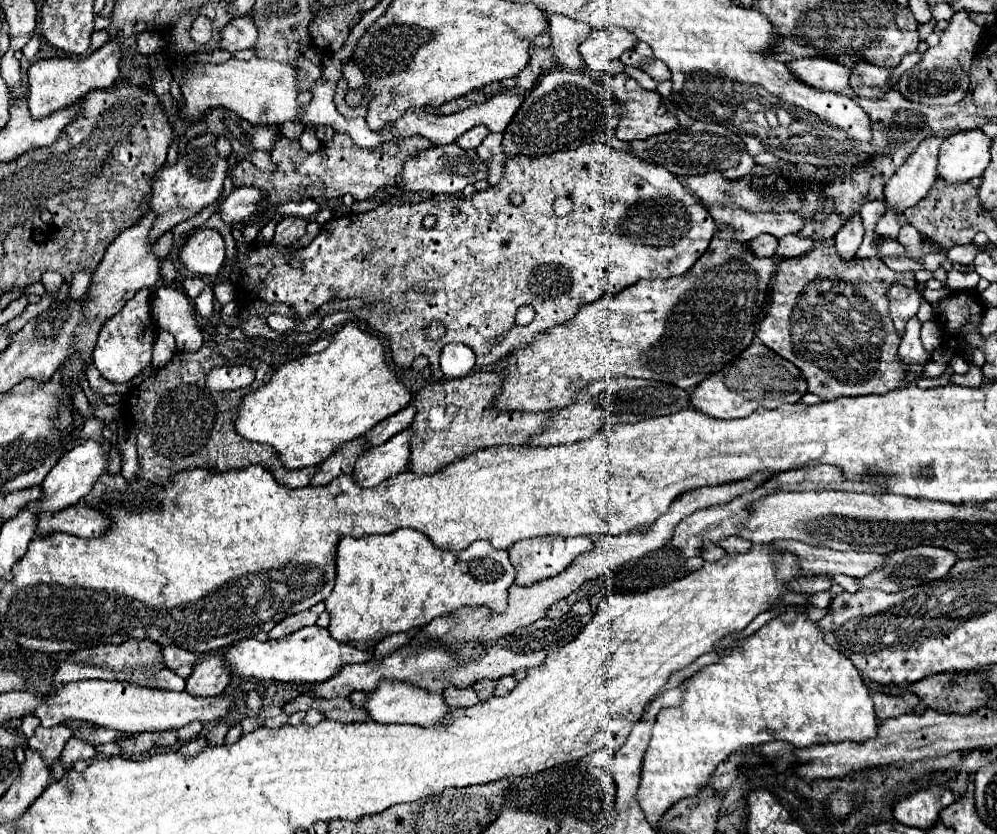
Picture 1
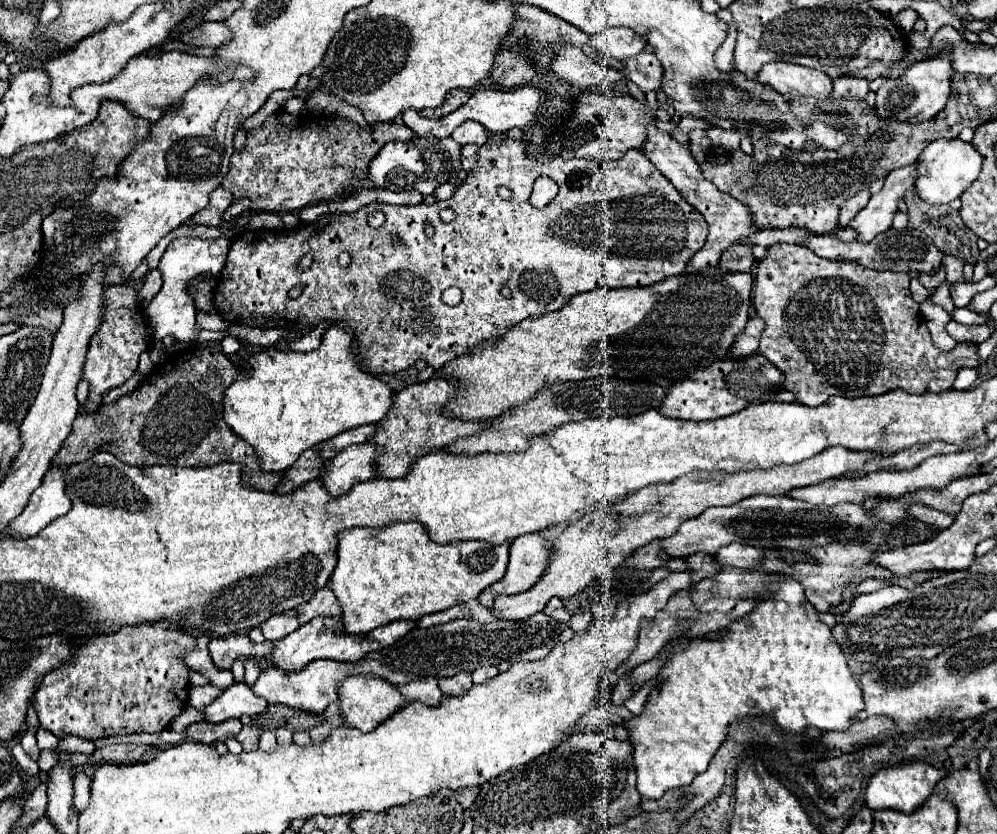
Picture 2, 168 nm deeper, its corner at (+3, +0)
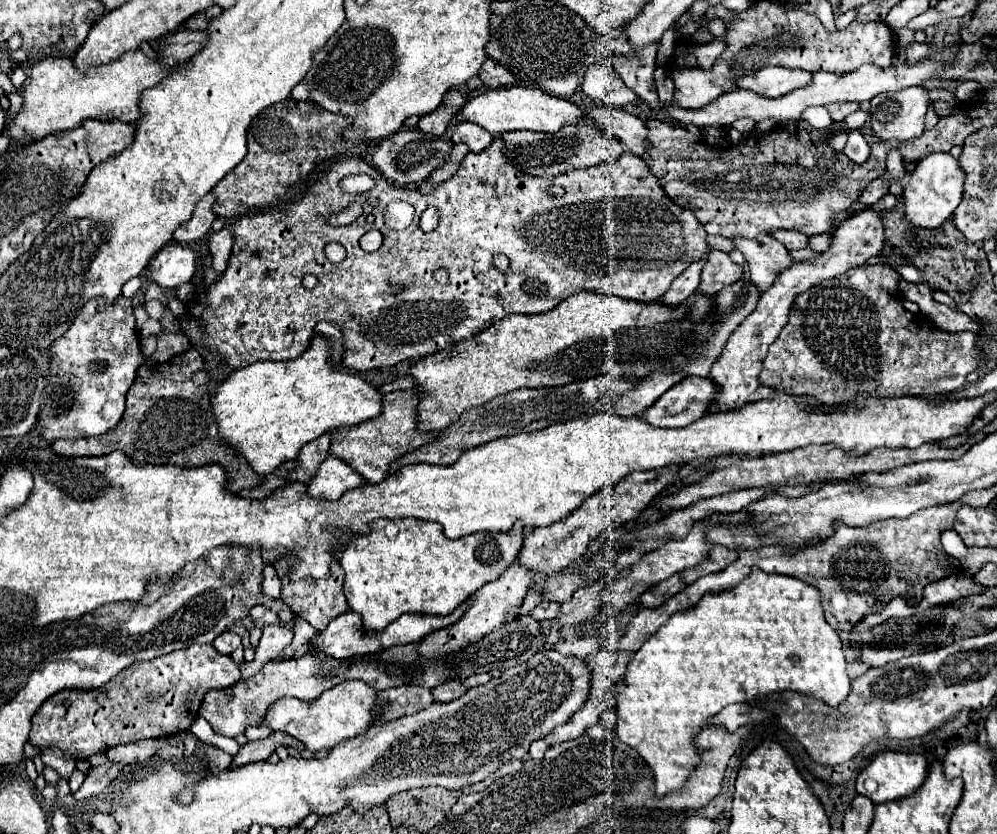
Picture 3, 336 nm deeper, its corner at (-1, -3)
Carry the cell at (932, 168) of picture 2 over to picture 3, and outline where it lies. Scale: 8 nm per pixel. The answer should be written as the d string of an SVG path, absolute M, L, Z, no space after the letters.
M935 152L925 156L921 162L917 162L915 170L911 172L911 180L903 192L907 220L911 220L915 226L921 228L941 226L947 218L951 218L951 214L955 212L955 208L963 198L965 176L967 174L959 166L957 158L953 158L949 152Z

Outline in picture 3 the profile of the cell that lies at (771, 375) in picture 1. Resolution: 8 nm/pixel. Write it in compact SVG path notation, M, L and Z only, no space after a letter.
M687 376L667 390L649 410L645 410L643 418L659 428L689 426L709 414L709 406L713 404L717 392L719 386L709 376Z

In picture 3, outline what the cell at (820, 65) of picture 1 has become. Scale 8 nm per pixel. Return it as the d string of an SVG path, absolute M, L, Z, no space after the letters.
M767 66L757 70L757 74L737 78L737 86L745 90L753 90L767 98L779 98L795 88L809 86L813 74L805 70L789 70L781 66Z

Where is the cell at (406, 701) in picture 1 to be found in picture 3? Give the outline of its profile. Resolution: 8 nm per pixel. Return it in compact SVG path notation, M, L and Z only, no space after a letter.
M345 680L321 694L317 702L299 702L297 698L279 698L275 700L265 716L261 718L261 726L269 726L271 730L281 730L305 744L311 752L331 750L343 740L357 738L365 734L373 722L373 708L377 702L377 690L361 680Z

